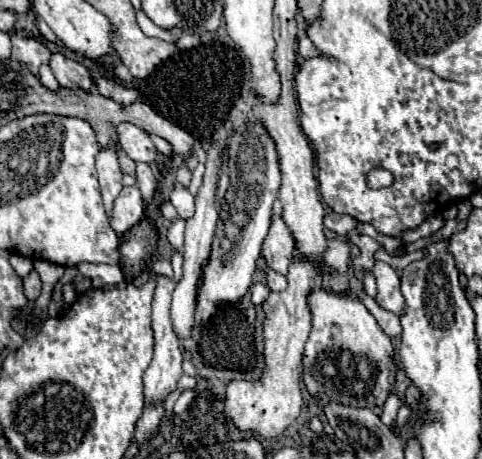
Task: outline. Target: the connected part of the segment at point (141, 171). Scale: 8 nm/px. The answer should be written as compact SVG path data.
M137 162L137 174L135 174L135 176L137 176L137 186L139 186L139 190L141 190L141 196L143 196L147 202L151 202L153 192L155 192L155 186L157 186L157 178L153 176L149 164Z

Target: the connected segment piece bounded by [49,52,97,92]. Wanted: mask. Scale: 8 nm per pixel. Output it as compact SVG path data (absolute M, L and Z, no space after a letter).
M55 52L51 56L51 62L49 62L57 82L63 86L63 88L81 88L85 92L97 92L97 84L95 80L91 78L89 70L79 64L77 60L71 60L71 58L65 58L63 54Z

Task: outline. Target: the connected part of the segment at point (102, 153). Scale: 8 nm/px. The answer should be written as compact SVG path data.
M103 146L97 154L97 172L99 172L99 184L101 184L101 194L103 194L103 204L107 214L111 212L113 200L121 192L121 170L117 162L117 150L113 146Z

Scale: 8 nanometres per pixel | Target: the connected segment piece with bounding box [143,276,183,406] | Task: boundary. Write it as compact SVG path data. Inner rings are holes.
M159 276L157 278L157 288L155 288L155 298L153 298L153 330L155 330L155 356L145 370L143 376L143 394L145 394L145 406L151 404L161 404L175 388L179 378L183 376L181 370L181 350L179 350L179 338L173 332L171 318L169 318L169 308L171 308L171 294L175 290L175 282L169 278Z

